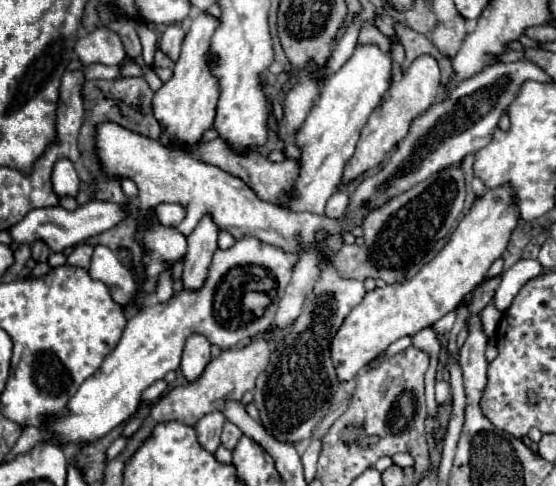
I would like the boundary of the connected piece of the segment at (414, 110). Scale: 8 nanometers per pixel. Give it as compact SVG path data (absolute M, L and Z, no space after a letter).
M420 56L412 62L412 66L402 74L402 80L394 82L390 90L386 92L386 98L376 106L374 114L370 114L366 126L360 132L360 140L356 144L354 156L346 162L342 184L350 184L352 180L360 178L364 172L376 168L382 164L386 154L396 148L396 144L406 136L406 130L410 128L410 122L422 114L422 110L428 110L436 102L436 92L440 90L440 68L438 62L432 56Z

